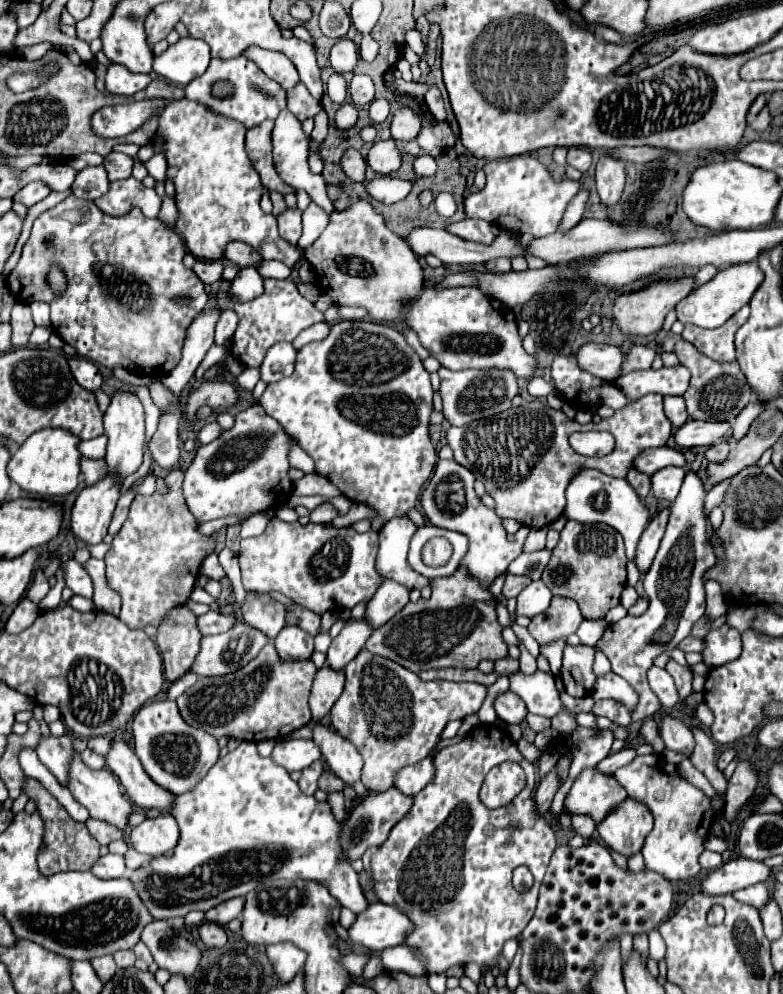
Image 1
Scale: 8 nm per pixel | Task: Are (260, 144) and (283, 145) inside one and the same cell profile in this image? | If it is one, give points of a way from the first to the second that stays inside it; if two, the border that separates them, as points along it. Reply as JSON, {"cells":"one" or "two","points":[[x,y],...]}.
{"cells":"two","points":[[275,121],[271,133],[274,168],[278,176],[288,186],[295,189]]}

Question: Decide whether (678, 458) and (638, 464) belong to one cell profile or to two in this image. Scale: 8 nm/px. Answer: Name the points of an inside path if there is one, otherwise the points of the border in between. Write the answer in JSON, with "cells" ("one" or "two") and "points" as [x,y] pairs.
{"cells":"one","points":[[641,461]]}

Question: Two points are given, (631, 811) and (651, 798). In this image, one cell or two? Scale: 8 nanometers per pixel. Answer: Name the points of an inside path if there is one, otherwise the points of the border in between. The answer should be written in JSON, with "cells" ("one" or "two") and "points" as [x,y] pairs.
{"cells":"two","points":[[629,797],[633,801],[640,802],[641,805],[646,806],[646,808],[650,810],[653,816],[654,827],[652,833],[646,838],[641,853]]}

